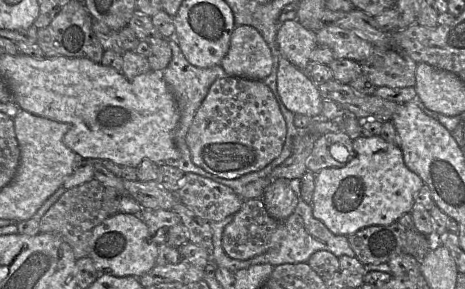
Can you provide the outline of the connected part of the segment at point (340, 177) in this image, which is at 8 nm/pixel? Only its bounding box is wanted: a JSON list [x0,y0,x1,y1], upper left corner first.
[311,135,424,236]

